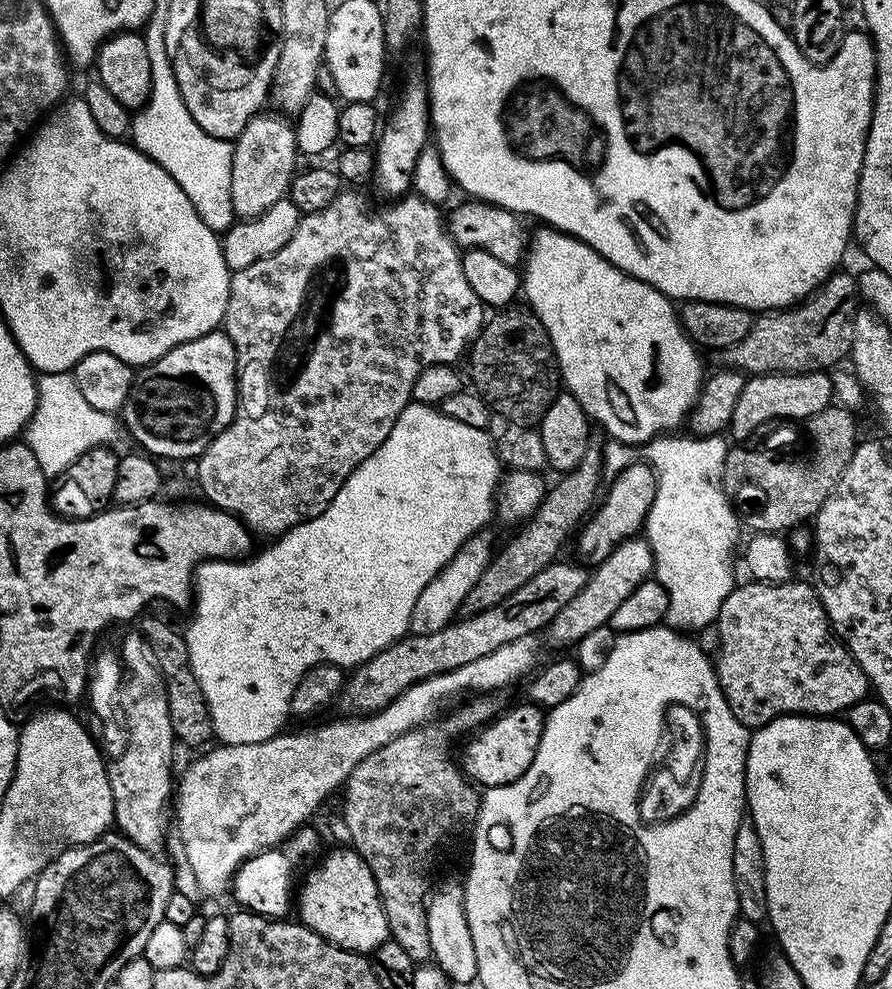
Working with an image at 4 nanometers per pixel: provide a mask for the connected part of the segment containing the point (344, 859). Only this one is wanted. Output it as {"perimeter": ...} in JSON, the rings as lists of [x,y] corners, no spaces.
{"perimeter":[[[351,847],[334,849],[317,868],[309,870],[304,885],[301,888],[299,885],[298,904],[299,900],[299,919],[310,931],[317,932],[323,940],[337,944],[340,948],[361,954],[371,954],[383,940],[389,939],[390,933],[386,914],[380,901],[378,886],[374,882],[374,874],[370,870],[370,866],[366,866],[366,862]]]}

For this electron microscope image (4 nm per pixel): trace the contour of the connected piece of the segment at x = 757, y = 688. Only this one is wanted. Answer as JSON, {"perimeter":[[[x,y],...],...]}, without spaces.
{"perimeter":[[[793,578],[781,584],[762,584],[759,582],[747,582],[741,586],[733,587],[732,593],[722,602],[722,610],[718,617],[720,625],[720,650],[714,660],[716,676],[720,679],[720,689],[738,722],[742,722],[745,728],[755,730],[771,720],[777,720],[780,716],[830,716],[847,713],[854,702],[865,699],[869,695],[870,685],[866,674],[858,666],[858,662],[848,652],[843,640],[832,630],[832,624],[828,620],[826,610],[818,598],[815,588],[811,583],[804,584],[799,578]]]}

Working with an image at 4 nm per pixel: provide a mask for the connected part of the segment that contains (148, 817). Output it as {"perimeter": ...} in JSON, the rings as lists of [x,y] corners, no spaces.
{"perimeter":[[[139,631],[125,638],[122,664],[126,675],[119,691],[119,711],[128,731],[128,745],[110,768],[110,786],[116,799],[114,824],[142,850],[156,854],[164,844],[164,807],[169,807],[174,796],[172,751],[178,748],[178,741],[170,722],[164,673],[157,668],[148,642]]]}

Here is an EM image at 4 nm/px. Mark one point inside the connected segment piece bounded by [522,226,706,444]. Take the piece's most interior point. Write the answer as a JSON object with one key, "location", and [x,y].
{"location":[622,351]}

